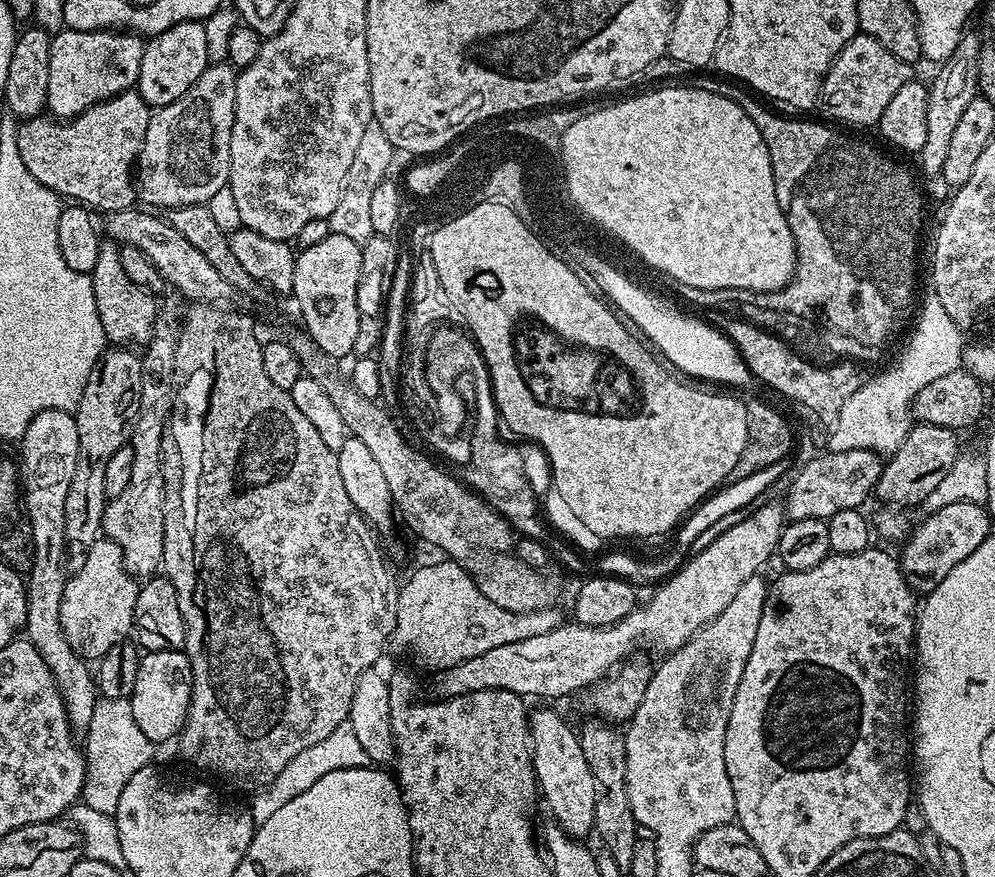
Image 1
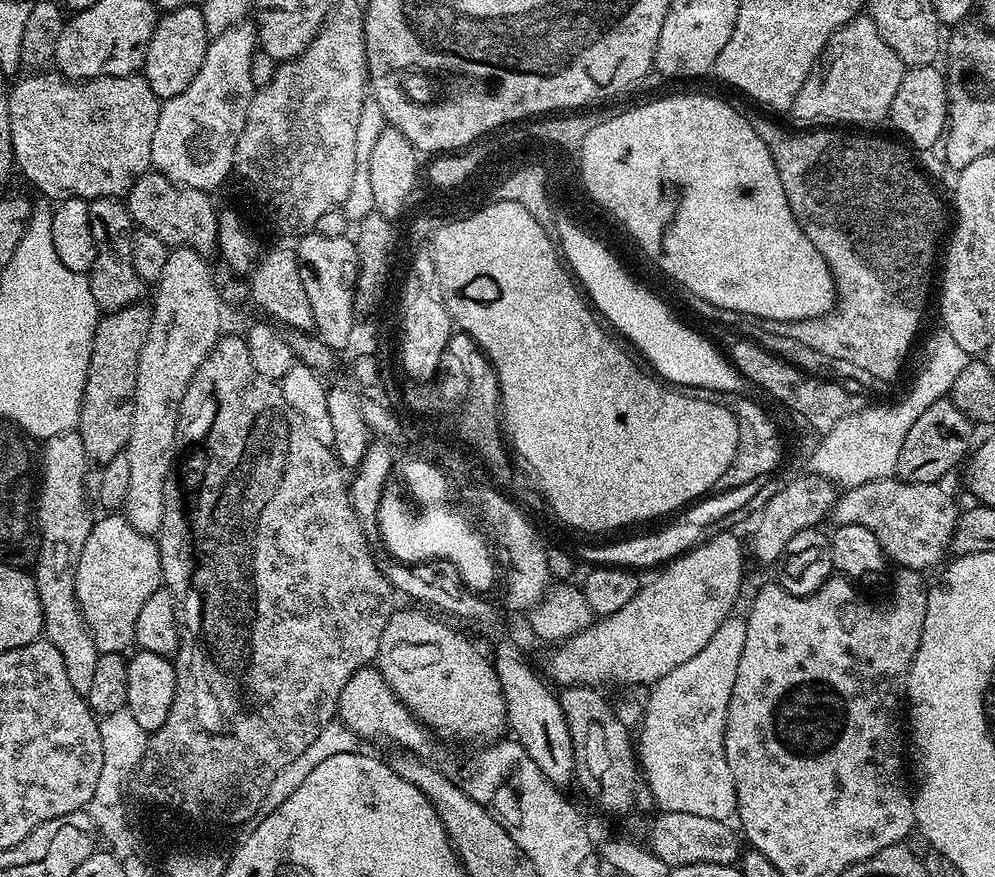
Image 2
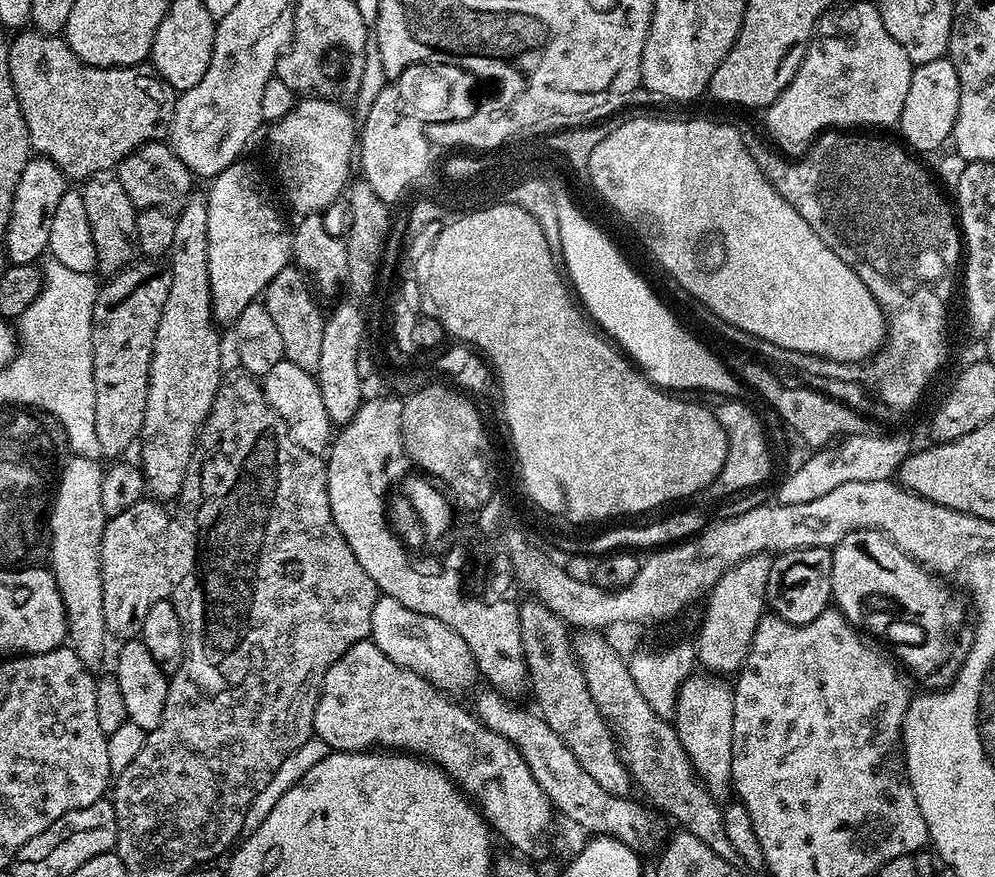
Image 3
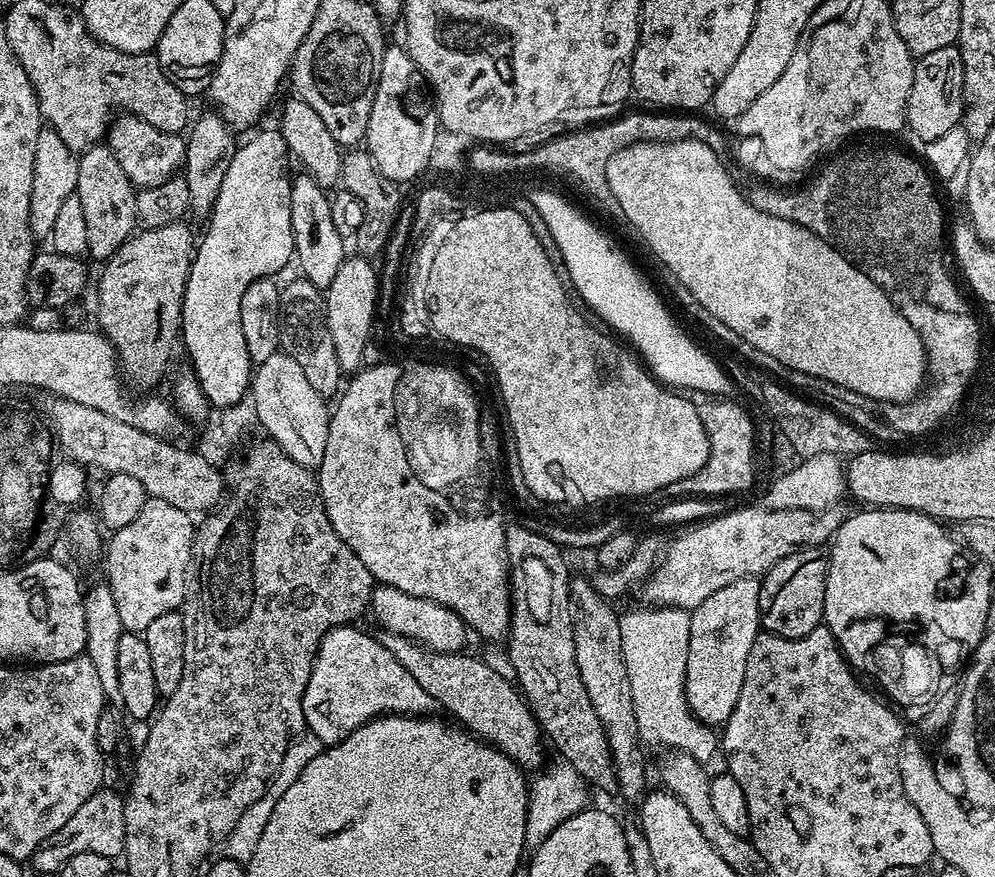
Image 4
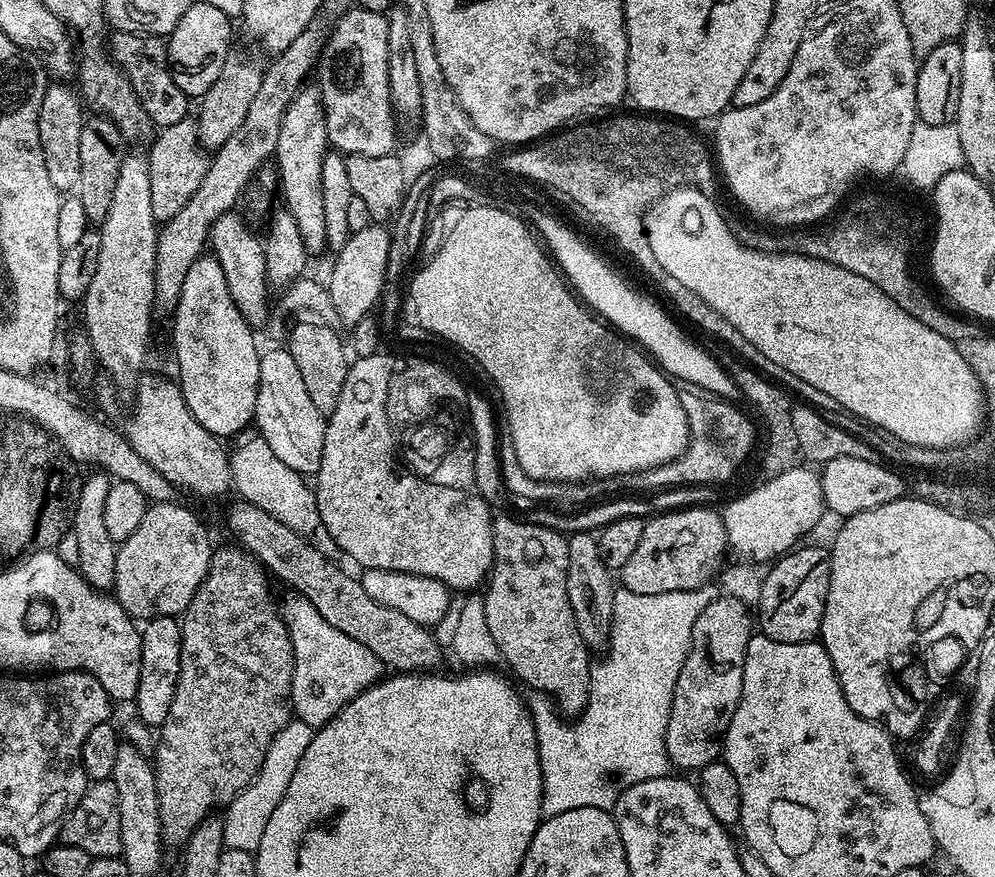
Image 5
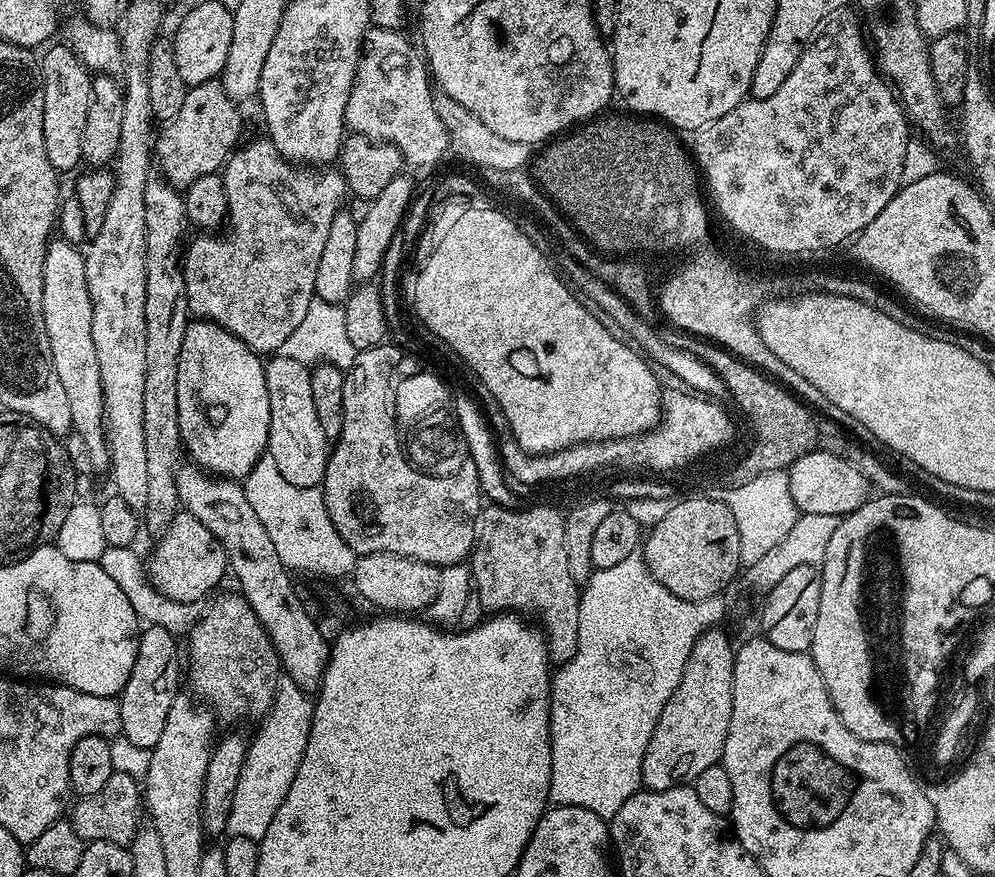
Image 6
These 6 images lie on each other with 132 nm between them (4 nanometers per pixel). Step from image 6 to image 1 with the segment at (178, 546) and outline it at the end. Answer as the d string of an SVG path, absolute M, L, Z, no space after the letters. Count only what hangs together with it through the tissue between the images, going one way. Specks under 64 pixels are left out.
M97 538L80 569L64 581L60 617L66 642L70 642L72 649L84 660L100 661L110 646L118 646L129 639L133 631L134 602L138 602L139 593L137 577L124 569L118 542Z

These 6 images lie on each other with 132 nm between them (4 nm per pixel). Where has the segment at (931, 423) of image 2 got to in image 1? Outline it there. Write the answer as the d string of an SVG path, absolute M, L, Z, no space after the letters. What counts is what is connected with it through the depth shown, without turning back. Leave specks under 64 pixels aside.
M917 423L913 425L910 434L903 440L902 446L897 452L893 453L892 459L889 459L884 466L883 474L873 488L875 499L879 499L883 505L899 508L916 508L921 502L929 496L937 487L938 483L944 479L953 468L960 455L958 448L957 433L950 428L934 426L933 424Z

